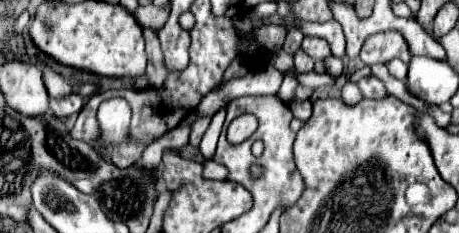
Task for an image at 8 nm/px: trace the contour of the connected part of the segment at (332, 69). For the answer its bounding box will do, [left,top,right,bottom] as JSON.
[325,56,343,78]

